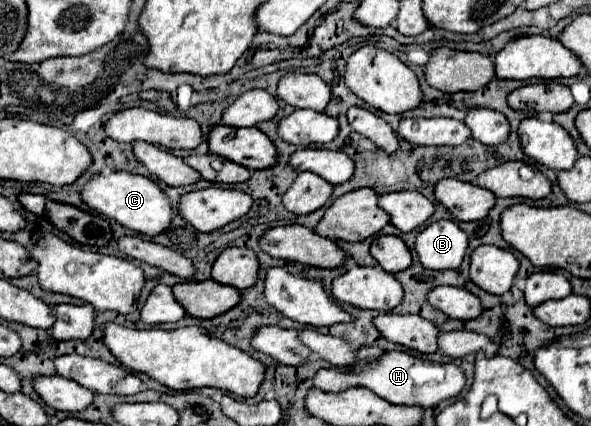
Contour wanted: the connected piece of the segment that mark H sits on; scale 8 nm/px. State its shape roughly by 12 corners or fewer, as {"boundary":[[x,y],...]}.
{"boundary":[[384,352],[362,370],[318,370],[326,392],[366,386],[398,406],[458,396],[454,364]]}

